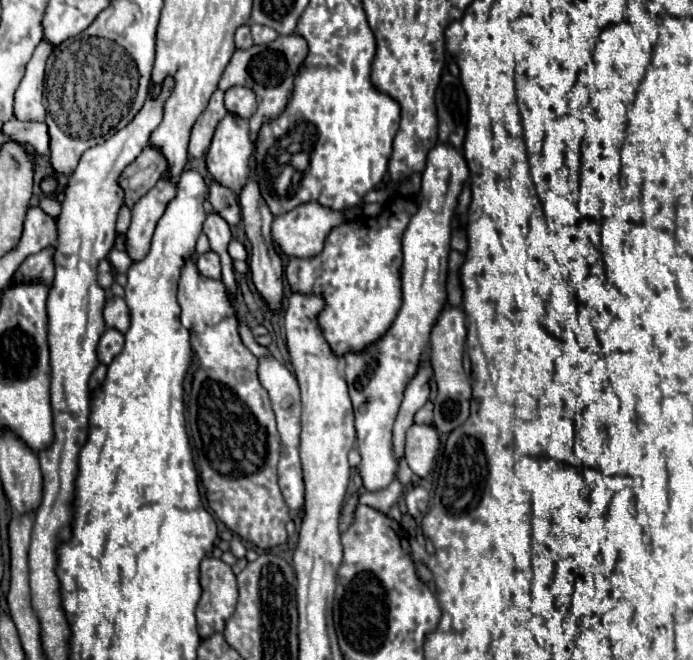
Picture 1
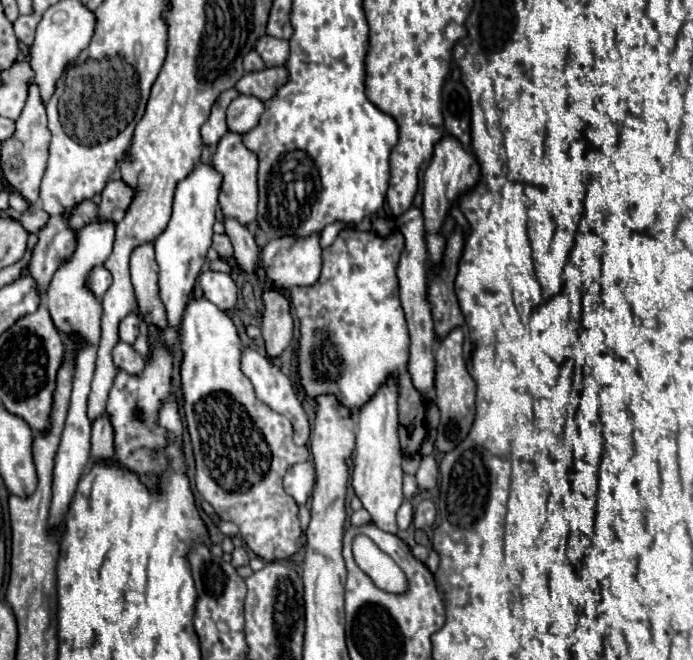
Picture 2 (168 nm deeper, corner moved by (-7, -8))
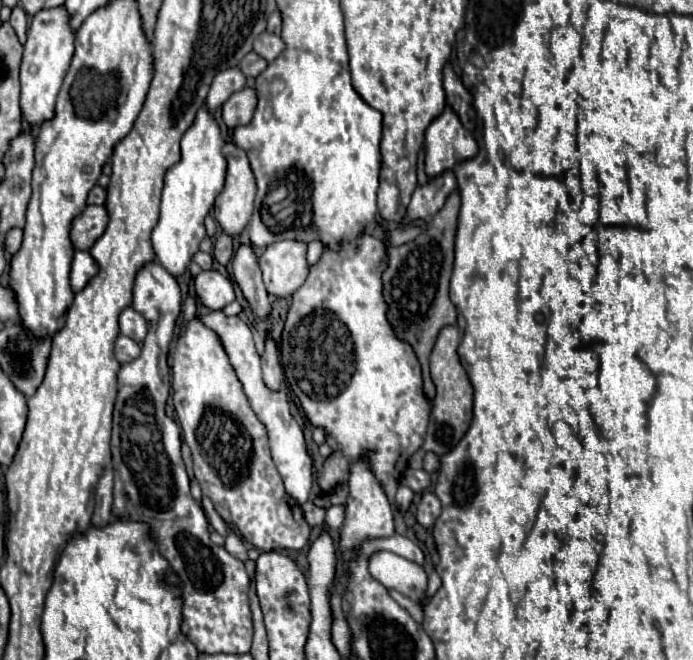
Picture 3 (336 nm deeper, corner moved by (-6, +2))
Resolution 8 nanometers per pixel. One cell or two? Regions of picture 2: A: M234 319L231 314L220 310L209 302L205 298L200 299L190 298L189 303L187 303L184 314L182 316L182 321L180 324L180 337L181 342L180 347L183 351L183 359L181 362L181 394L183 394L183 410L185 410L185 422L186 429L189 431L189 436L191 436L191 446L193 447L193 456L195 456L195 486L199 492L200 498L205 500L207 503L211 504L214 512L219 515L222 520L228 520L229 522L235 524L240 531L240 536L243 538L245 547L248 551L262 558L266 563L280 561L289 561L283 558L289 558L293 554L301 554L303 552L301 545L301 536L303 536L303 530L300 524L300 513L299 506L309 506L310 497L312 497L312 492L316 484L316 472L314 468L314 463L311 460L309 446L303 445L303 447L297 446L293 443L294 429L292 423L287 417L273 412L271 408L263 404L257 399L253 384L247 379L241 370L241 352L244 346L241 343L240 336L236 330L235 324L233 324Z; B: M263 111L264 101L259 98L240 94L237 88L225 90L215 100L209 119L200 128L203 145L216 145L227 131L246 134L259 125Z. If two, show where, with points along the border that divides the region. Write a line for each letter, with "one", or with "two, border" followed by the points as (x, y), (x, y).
A: two, border (310, 460), (292, 464), (283, 476), (283, 488), (298, 506)
B: two, border (240, 94), (227, 106), (225, 123), (228, 130)

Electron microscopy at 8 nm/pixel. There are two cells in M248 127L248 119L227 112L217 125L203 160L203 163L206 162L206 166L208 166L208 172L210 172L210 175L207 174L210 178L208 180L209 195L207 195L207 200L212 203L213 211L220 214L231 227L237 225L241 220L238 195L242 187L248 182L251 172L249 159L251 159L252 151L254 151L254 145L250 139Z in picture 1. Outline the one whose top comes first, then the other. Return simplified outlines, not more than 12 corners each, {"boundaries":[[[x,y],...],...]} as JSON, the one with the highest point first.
{"boundaries":[[[227,112],[203,160],[239,195],[254,145],[248,119]],[[208,180],[213,211],[231,227],[241,220],[238,195]]]}

